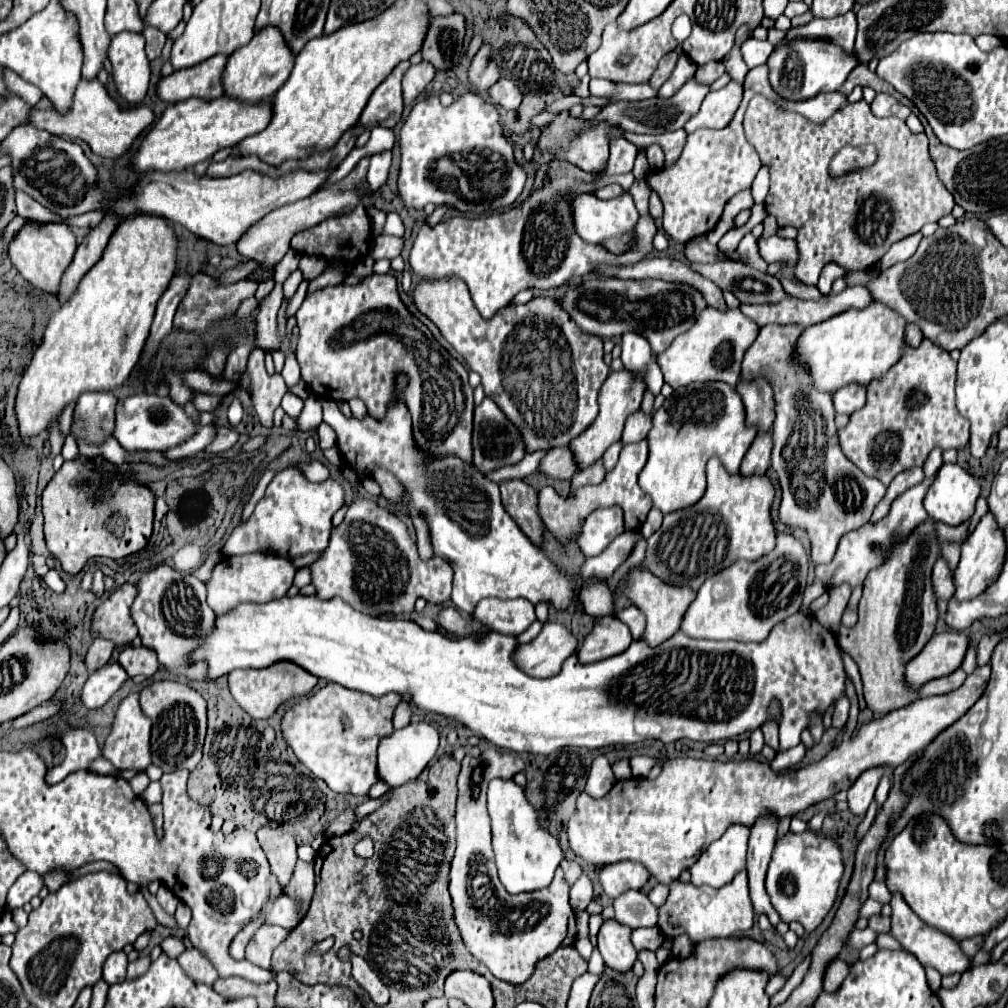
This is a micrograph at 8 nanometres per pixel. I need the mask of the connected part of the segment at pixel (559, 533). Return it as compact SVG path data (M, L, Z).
M642 440L636 444L626 444L622 450L624 450L624 460L620 460L611 473L607 472L602 483L581 487L568 498L562 498L551 486L546 486L538 493L539 514L542 516L546 528L550 530L550 534L562 546L568 546L570 542L574 542L578 528L586 520L586 516L602 506L620 506L624 510L624 528L626 530L638 530L644 524L646 514L652 508L652 498L640 490L638 474L644 468L646 458L648 458L648 442Z

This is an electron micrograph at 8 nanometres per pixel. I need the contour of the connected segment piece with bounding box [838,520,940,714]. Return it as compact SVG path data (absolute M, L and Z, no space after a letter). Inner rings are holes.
M926 520L904 540L896 540L890 548L890 558L868 572L856 626L838 630L842 652L852 656L860 668L866 706L876 714L886 714L918 700L918 690L906 684L904 668L922 652L936 630L938 610L932 588L932 566L938 556L940 546L934 538L934 522Z

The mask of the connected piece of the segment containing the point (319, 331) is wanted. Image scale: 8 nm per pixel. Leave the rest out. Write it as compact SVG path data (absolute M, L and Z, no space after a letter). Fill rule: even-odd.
M374 274L356 286L340 284L310 292L296 312L296 320L300 328L296 358L302 368L302 378L316 398L334 402L360 398L366 402L368 414L378 420L386 418L386 408L392 402L402 400L412 416L414 442L422 446L430 458L442 458L442 454L458 454L458 458L464 458L464 462L472 462L474 402L472 386L468 384L468 370L460 362L454 362L452 356L440 348L432 332L406 310L398 296L394 276ZM400 374L408 378L408 384L402 390L396 386L396 378Z

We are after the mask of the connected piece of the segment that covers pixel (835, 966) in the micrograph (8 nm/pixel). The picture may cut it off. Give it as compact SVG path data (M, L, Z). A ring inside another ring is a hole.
M840 958L834 960L828 968L826 968L826 976L824 976L824 990L838 990L838 986L844 982L844 978L848 976L848 964L842 962Z

